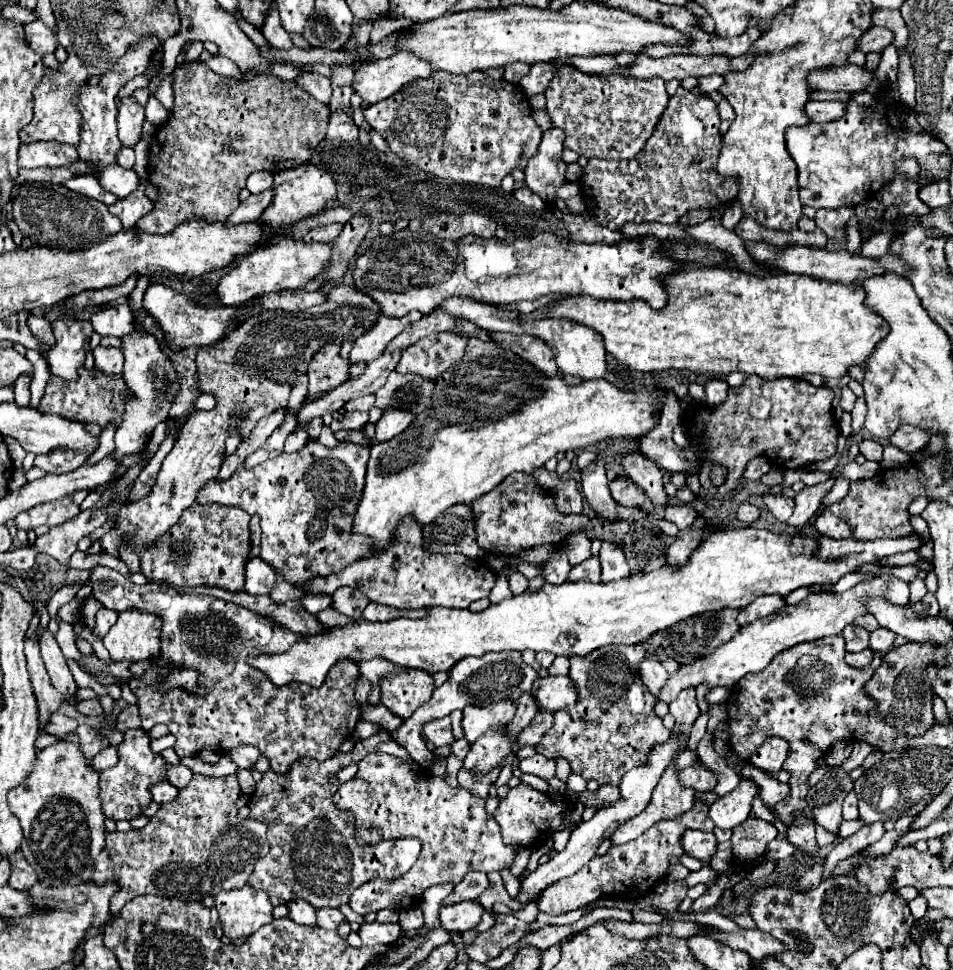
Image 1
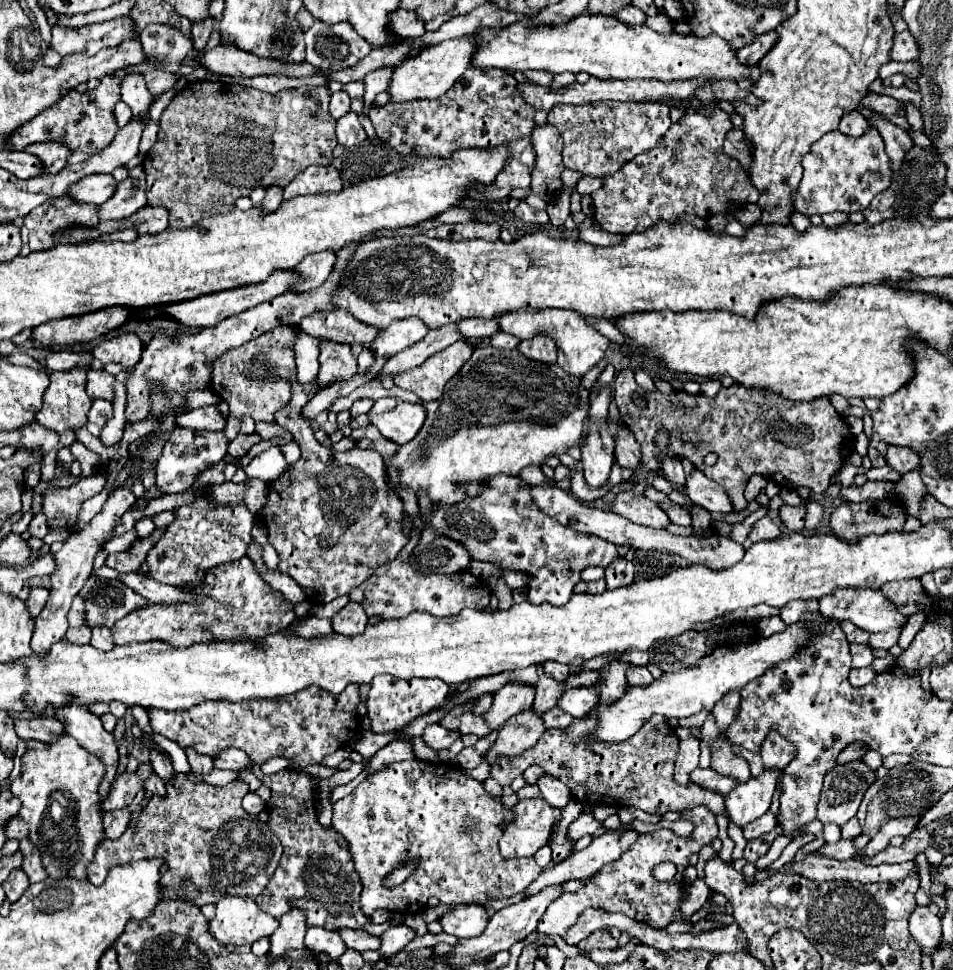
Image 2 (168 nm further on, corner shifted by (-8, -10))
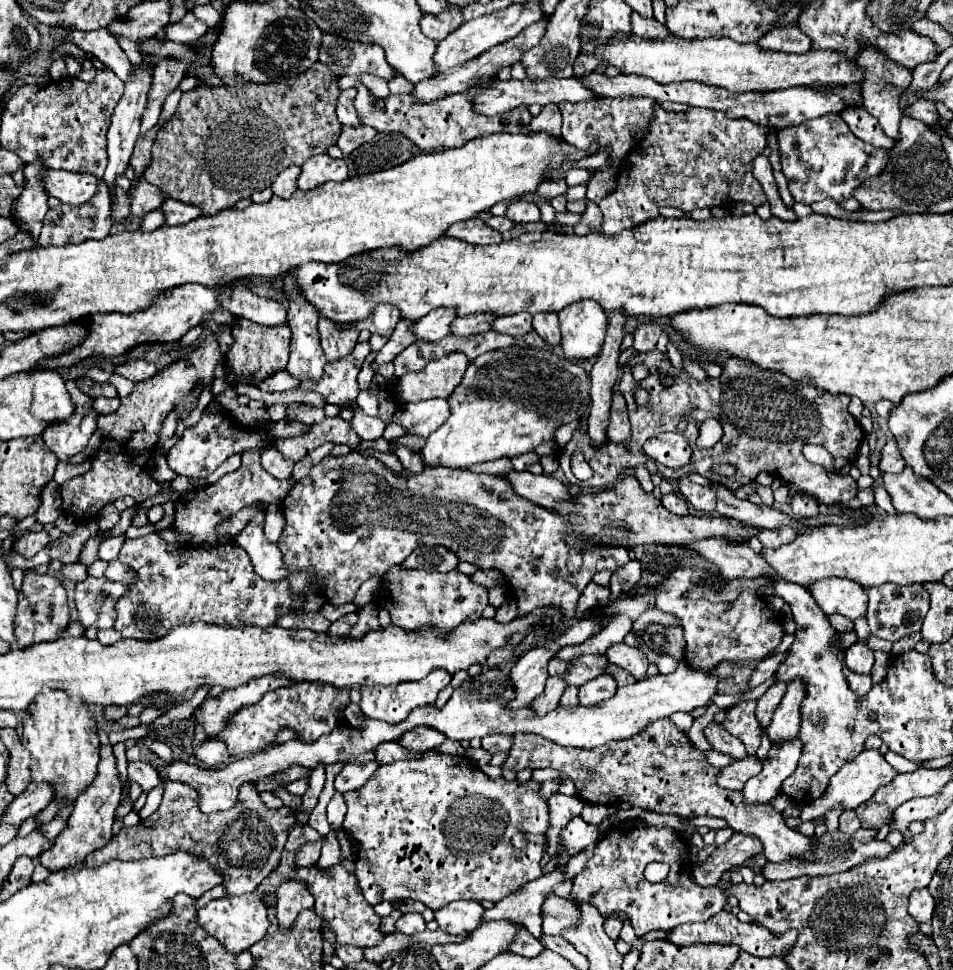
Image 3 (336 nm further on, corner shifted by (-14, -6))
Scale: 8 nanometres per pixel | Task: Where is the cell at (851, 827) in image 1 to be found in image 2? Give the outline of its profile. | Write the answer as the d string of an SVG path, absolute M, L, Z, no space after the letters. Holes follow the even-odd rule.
M824 824L823 838L827 843L837 842L842 839L839 826L836 824Z

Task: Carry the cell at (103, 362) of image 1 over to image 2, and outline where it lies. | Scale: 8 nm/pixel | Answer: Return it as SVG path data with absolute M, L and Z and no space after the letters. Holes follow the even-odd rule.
M90 369L88 371L88 387L86 387L86 391L88 391L88 395L92 399L108 399L108 401L112 401L114 399L114 381L116 381L116 377L106 373L104 369L100 369L100 371Z

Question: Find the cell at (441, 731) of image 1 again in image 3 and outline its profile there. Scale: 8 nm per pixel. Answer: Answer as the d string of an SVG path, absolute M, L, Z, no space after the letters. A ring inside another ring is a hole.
M418 727L414 731L408 731L398 743L406 751L430 751L430 749L436 749L444 741L446 737L438 735L438 731L430 731L430 727Z

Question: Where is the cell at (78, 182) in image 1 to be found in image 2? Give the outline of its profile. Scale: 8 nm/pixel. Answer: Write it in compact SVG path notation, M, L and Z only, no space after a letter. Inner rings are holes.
M142 167L130 169L130 177L120 183L116 189L116 195L108 199L106 203L98 205L98 217L100 223L110 219L124 219L146 205L146 179Z

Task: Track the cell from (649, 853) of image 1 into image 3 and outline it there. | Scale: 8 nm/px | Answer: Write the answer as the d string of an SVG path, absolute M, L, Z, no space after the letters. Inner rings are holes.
M630 819L630 821L612 823L612 827L610 827L610 829L602 835L602 839L598 841L598 845L596 845L596 849L594 849L594 857L590 857L590 859L586 861L582 873L576 875L576 879L574 879L574 899L578 899L578 901L586 901L586 903L592 903L592 905L594 905L604 917L614 915L614 913L624 913L624 915L628 915L630 925L634 927L636 935L646 935L646 933L656 931L656 929L660 929L660 931L670 931L670 929L674 929L676 925L682 925L684 923L708 921L710 917L714 917L716 913L720 913L720 911L724 909L724 905L726 905L726 895L724 895L724 891L722 891L720 887L708 887L708 889L706 889L706 887L698 887L698 885L694 883L694 879L690 879L690 861L688 861L686 857L688 857L688 849L686 849L684 839L682 839L678 833L674 833L674 829L670 829L670 827L654 827L654 825L648 825L648 823L642 821L642 819ZM650 861L660 861L660 863L670 865L670 873L668 873L668 877L666 877L662 883L648 883L648 881L644 879L642 873L644 873L644 867L646 867Z

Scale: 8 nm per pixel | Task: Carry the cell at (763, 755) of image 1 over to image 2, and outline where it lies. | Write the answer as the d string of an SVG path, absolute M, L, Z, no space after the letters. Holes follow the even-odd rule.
M770 731L766 741L762 743L762 763L766 769L776 769L776 771L784 771L788 767L788 763L794 759L794 745L790 741L786 741L780 733Z

